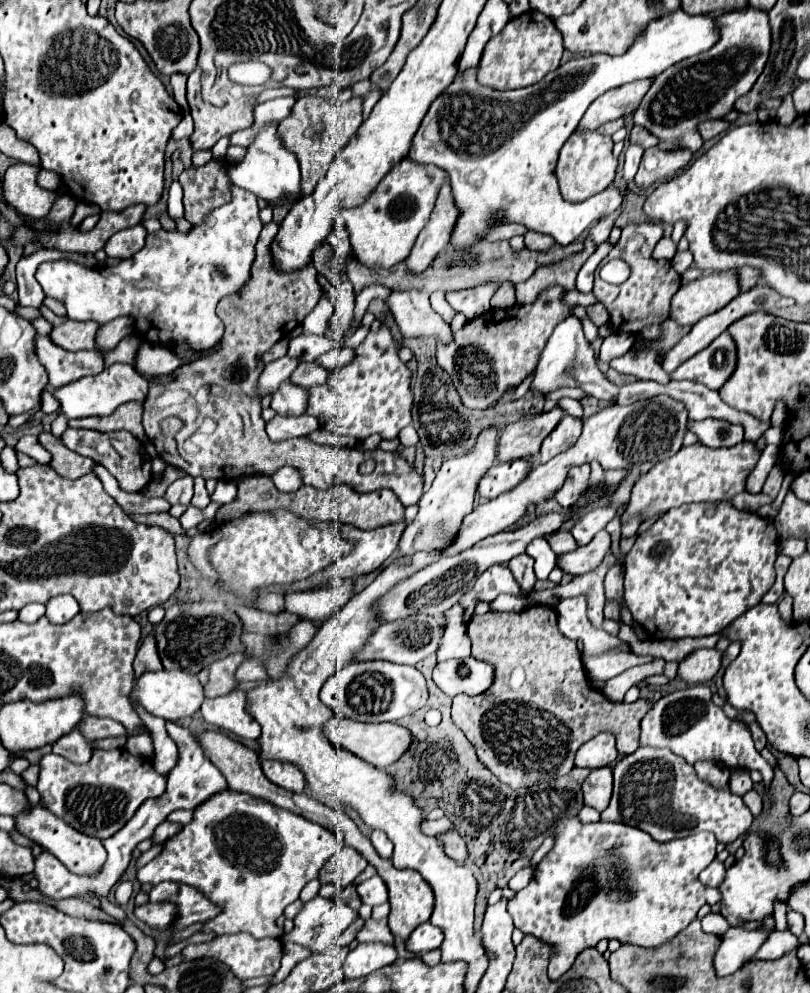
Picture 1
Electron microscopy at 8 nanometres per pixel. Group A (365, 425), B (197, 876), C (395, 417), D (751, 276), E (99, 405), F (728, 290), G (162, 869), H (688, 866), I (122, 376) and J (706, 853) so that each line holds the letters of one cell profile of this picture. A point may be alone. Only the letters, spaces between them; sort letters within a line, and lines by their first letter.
A C
B G
D
E I
F
H J

